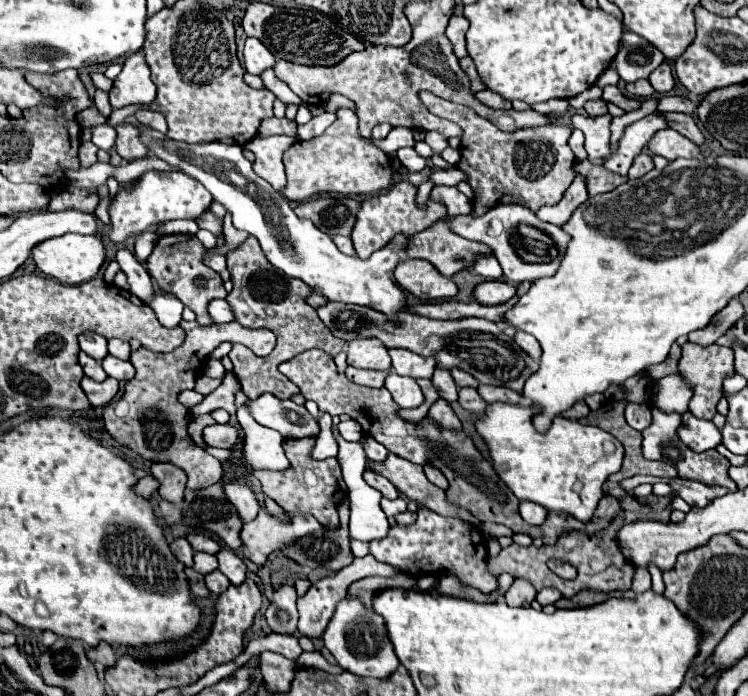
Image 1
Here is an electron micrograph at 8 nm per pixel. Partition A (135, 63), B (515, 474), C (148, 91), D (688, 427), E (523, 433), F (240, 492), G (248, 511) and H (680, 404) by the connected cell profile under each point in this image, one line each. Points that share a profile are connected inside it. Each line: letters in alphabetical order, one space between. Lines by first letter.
A C
B E
D
F G
H

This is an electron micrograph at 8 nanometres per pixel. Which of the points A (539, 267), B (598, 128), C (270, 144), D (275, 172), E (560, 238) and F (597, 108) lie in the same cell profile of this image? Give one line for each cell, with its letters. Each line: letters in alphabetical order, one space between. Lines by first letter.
A E
B
C D
F

